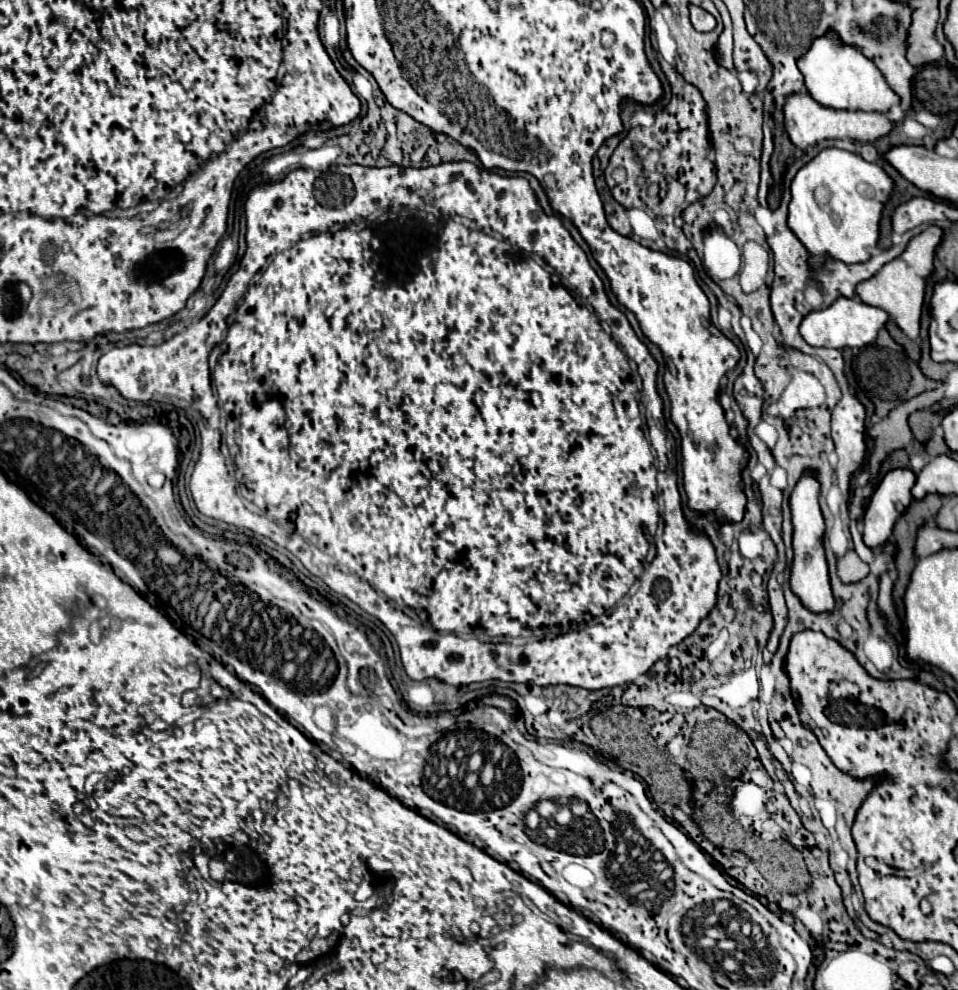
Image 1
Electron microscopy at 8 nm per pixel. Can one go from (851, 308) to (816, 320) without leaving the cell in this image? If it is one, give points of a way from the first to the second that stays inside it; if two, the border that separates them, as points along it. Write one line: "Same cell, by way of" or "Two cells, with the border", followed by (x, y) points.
Same cell, by way of (833, 314)

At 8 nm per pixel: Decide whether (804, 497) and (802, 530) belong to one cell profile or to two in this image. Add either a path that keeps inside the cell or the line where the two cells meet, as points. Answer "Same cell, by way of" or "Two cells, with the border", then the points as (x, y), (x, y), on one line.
Same cell, by way of (802, 514)

